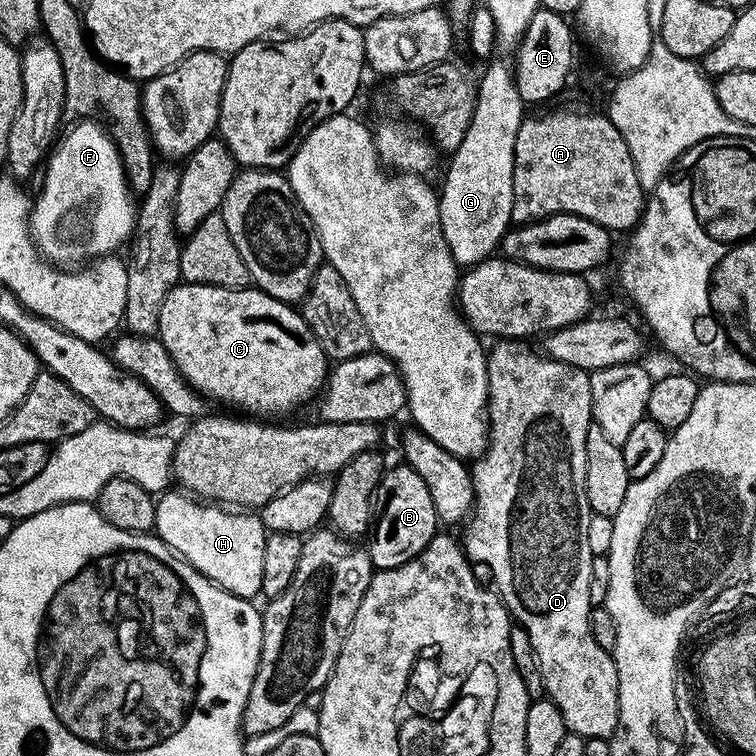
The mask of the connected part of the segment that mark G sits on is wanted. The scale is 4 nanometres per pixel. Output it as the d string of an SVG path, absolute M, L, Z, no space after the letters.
M498 56L488 62L488 68L477 83L471 124L458 150L449 159L446 180L438 194L443 237L457 265L462 268L489 259L513 223L514 145L518 127L526 118L526 105L518 94L511 59Z

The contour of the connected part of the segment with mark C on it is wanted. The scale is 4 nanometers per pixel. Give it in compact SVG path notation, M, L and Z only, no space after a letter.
M177 284L166 302L162 302L158 338L191 388L209 401L241 408L244 411L241 413L256 418L276 418L272 416L294 411L321 391L330 371L330 361L303 315L293 305L275 300L255 286L215 288L205 284Z

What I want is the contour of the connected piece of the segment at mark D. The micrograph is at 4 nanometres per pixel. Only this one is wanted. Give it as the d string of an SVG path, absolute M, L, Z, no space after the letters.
M500 338L487 353L488 357L488 406L486 419L488 431L486 433L486 447L482 455L471 465L472 489L476 495L470 519L463 525L462 543L464 553L473 565L485 564L492 575L491 583L501 600L508 607L508 615L519 627L530 634L530 642L534 646L534 654L538 658L538 666L542 670L544 690L547 699L562 710L562 718L566 722L568 731L577 732L585 738L608 738L615 732L620 717L618 706L618 670L613 653L598 646L591 633L591 612L593 604L590 602L590 566L592 565L592 551L586 543L586 526L590 526L593 510L586 498L586 434L594 427L592 423L592 399L590 398L590 375L581 368L566 366L566 362L551 360L539 351L531 352L523 348L521 341L516 338Z

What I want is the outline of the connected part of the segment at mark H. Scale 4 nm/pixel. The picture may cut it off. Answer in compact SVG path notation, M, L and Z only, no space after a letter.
M168 490L156 500L156 527L155 535L161 542L172 549L176 555L181 556L187 564L194 566L207 580L213 580L222 590L243 600L252 600L261 595L262 586L262 557L266 551L268 536L259 515L248 510L229 510L224 506L217 506L212 502L205 502L193 498L183 491Z

